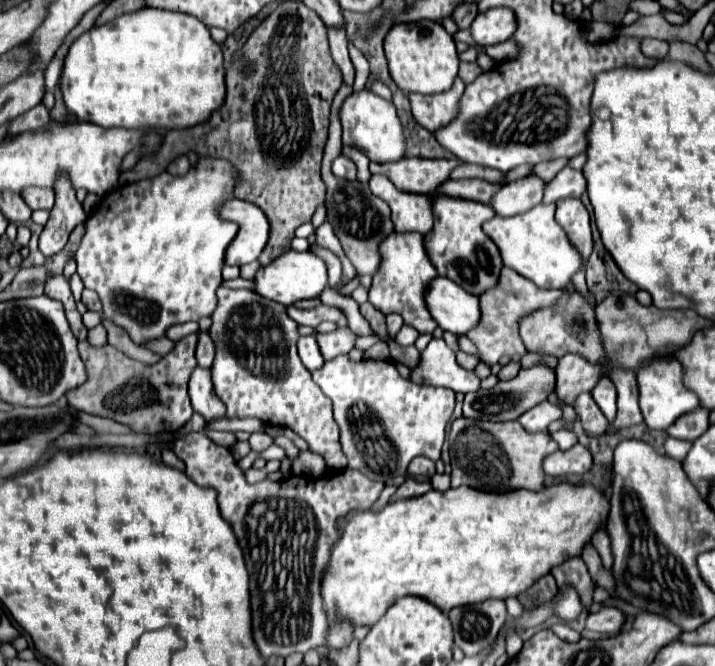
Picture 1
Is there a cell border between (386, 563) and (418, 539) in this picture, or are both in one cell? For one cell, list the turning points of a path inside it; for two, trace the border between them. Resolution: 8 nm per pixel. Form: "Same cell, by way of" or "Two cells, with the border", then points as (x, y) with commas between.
Same cell, by way of (396, 542)

